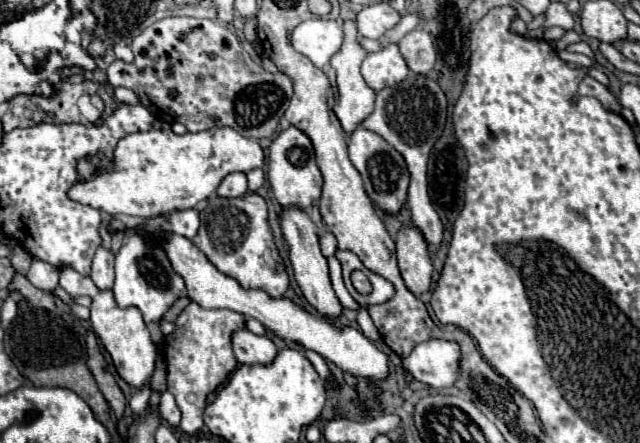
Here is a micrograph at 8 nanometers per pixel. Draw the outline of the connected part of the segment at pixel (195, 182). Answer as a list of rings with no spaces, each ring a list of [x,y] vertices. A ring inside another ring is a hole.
[[[213,128],[213,130],[205,130],[205,132],[197,132],[197,134],[183,134],[177,136],[171,130],[149,130],[149,132],[135,132],[125,136],[123,140],[119,140],[117,148],[115,148],[115,162],[113,162],[113,170],[103,170],[99,172],[99,176],[95,176],[93,180],[85,180],[75,184],[69,190],[69,196],[81,204],[89,204],[93,208],[99,208],[107,214],[119,216],[135,216],[135,218],[153,218],[153,216],[161,216],[161,214],[171,214],[173,210],[185,210],[185,208],[195,208],[197,202],[207,200],[217,186],[221,184],[221,180],[231,174],[231,172],[249,172],[253,168],[263,168],[265,164],[265,156],[263,150],[259,146],[257,140],[253,138],[245,138],[239,132],[231,130],[231,128]]]

